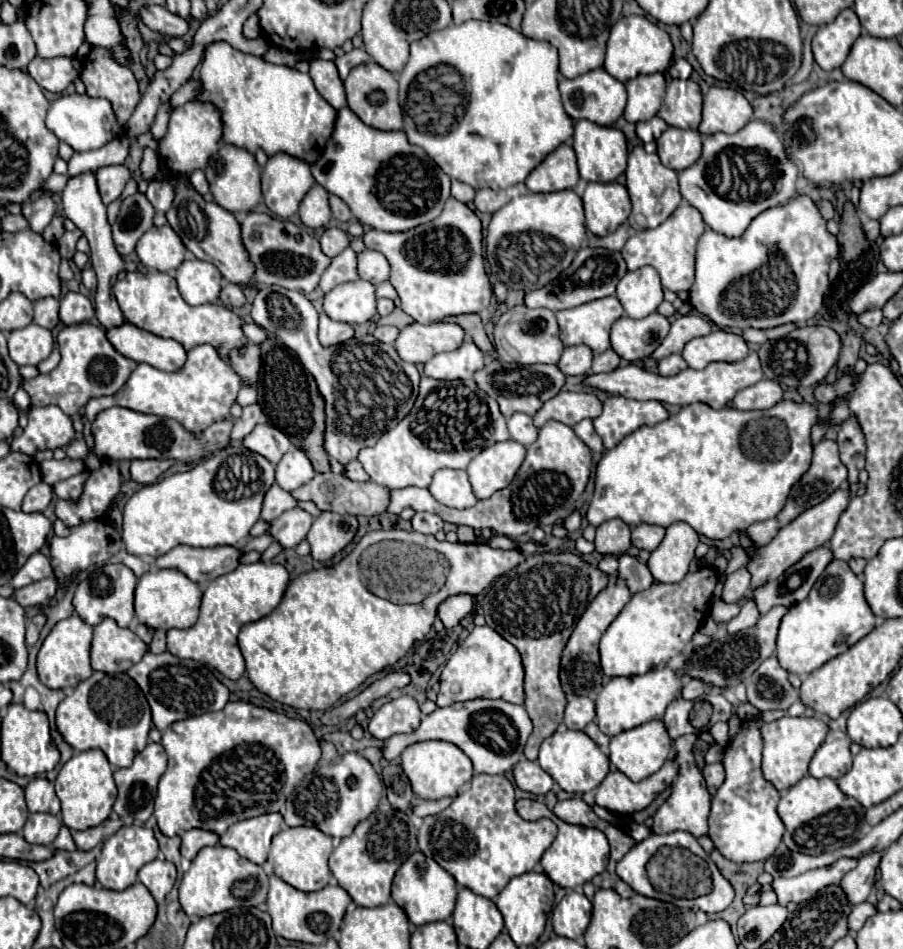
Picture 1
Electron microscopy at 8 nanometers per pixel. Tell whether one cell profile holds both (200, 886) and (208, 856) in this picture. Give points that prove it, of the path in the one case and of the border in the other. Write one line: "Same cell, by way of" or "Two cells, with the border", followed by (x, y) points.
Same cell, by way of (206, 871)

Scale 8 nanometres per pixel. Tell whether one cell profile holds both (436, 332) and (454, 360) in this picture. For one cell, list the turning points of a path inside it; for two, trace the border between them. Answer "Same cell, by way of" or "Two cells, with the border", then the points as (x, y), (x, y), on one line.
Two cells, with the border (422, 366), (439, 353), (456, 351), (457, 349), (459, 349), (459, 347), (463, 346), (463, 343), (465, 343), (465, 341), (469, 337)

